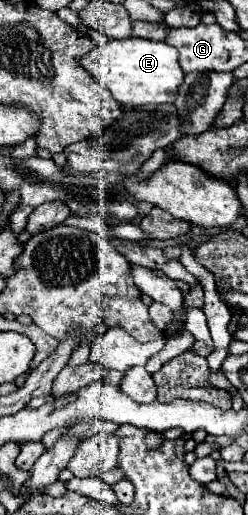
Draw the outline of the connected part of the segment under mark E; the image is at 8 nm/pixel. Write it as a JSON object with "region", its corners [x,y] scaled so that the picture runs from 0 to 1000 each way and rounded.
{"region":[[[573,74],[435,78],[419,89],[387,89],[371,101],[323,113],[323,128],[347,132],[492,206],[581,202],[694,202],[710,179],[742,155],[742,140],[718,124],[718,97],[669,82],[613,82]]]}

